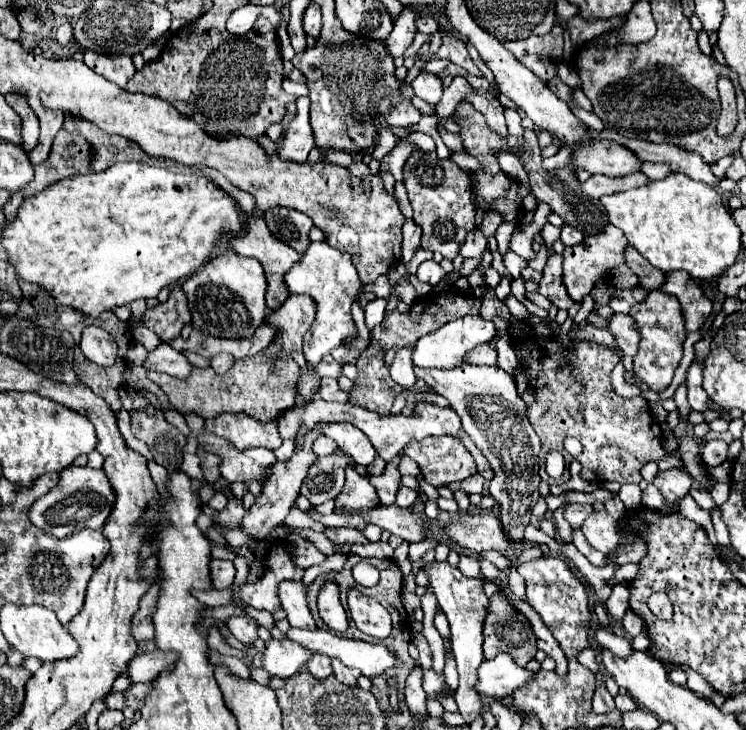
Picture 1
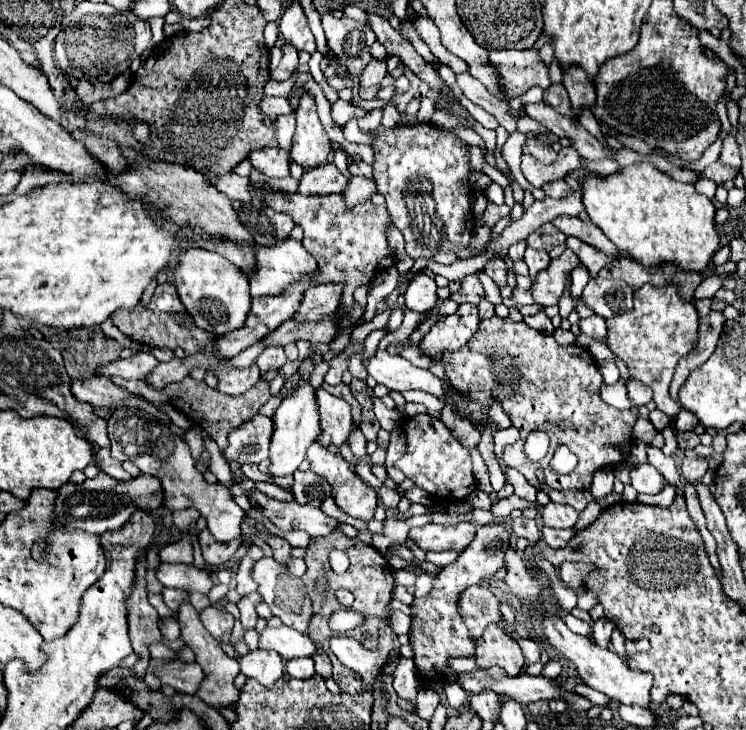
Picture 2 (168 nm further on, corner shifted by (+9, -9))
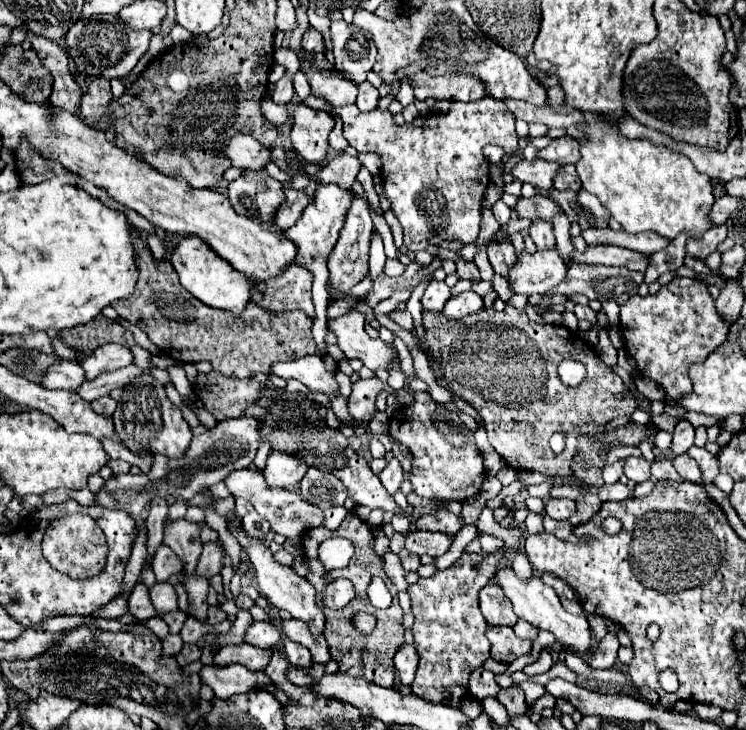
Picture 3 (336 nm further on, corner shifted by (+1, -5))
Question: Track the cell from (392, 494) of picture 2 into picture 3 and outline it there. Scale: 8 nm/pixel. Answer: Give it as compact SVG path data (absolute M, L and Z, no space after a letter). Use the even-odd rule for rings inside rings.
M391 458L389 464L385 466L385 470L379 474L379 480L381 484L385 486L385 490L389 494L395 494L403 482L403 470L401 470L401 464L397 458Z

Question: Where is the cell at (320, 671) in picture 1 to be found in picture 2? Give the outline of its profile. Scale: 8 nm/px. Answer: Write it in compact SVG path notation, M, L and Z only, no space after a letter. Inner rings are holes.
M295 658L287 660L287 674L291 678L311 678L315 674L315 666L311 658Z

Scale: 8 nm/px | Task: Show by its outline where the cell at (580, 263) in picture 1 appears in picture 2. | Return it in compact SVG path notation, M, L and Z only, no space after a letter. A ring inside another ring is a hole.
M569 248L553 258L547 266L547 270L541 270L539 272L539 278L533 280L529 292L533 296L533 300L537 304L543 304L543 306L553 306L559 302L561 298L561 292L567 284L567 278L569 278L569 272L579 264L579 258L575 252L571 252Z

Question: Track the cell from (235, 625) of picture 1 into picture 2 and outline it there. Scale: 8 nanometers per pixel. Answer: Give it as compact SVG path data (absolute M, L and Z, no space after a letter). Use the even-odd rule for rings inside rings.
M209 606L209 608L205 608L205 610L201 612L201 622L203 622L203 626L207 628L207 632L209 632L213 638L221 640L223 632L229 630L229 628L233 628L235 618L233 618L229 612L221 610L221 608Z

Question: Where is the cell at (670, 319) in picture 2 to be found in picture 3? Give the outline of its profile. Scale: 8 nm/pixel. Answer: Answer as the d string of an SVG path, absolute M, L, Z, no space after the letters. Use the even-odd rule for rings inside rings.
M673 278L669 284L661 286L657 294L633 296L621 306L621 332L625 338L625 348L629 356L637 362L639 374L657 380L668 395L667 404L674 406L679 398L691 394L691 380L687 376L689 366L695 362L705 362L705 358L727 338L729 324L717 314L709 290L693 278Z

